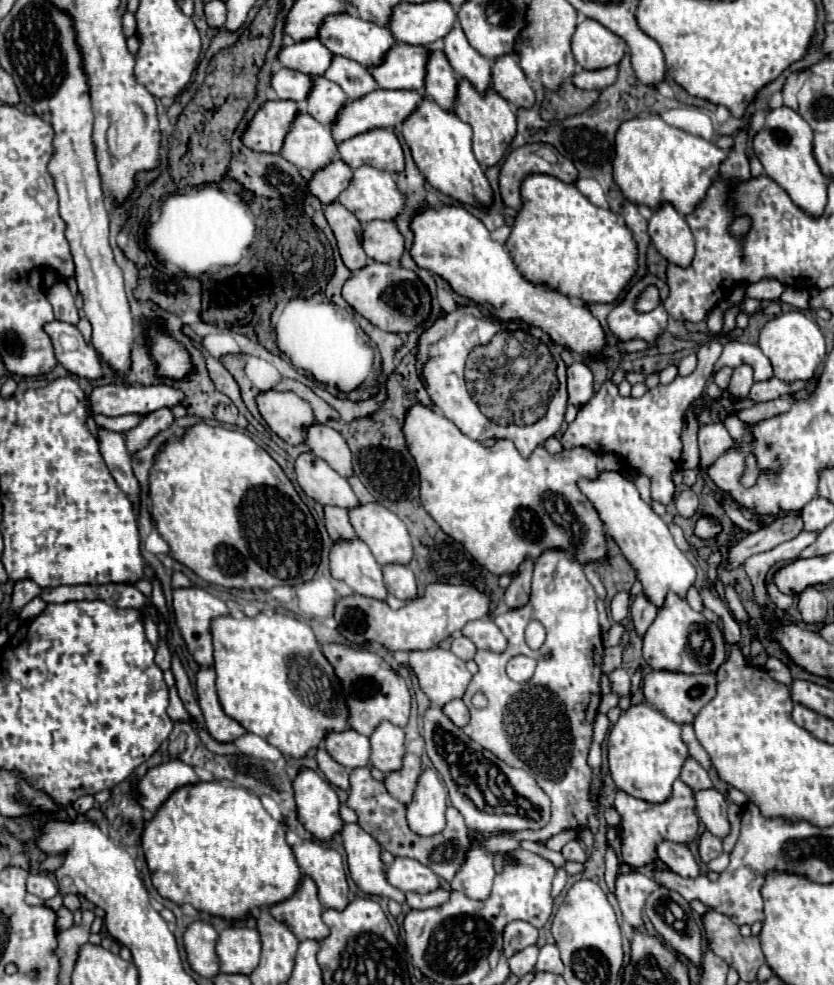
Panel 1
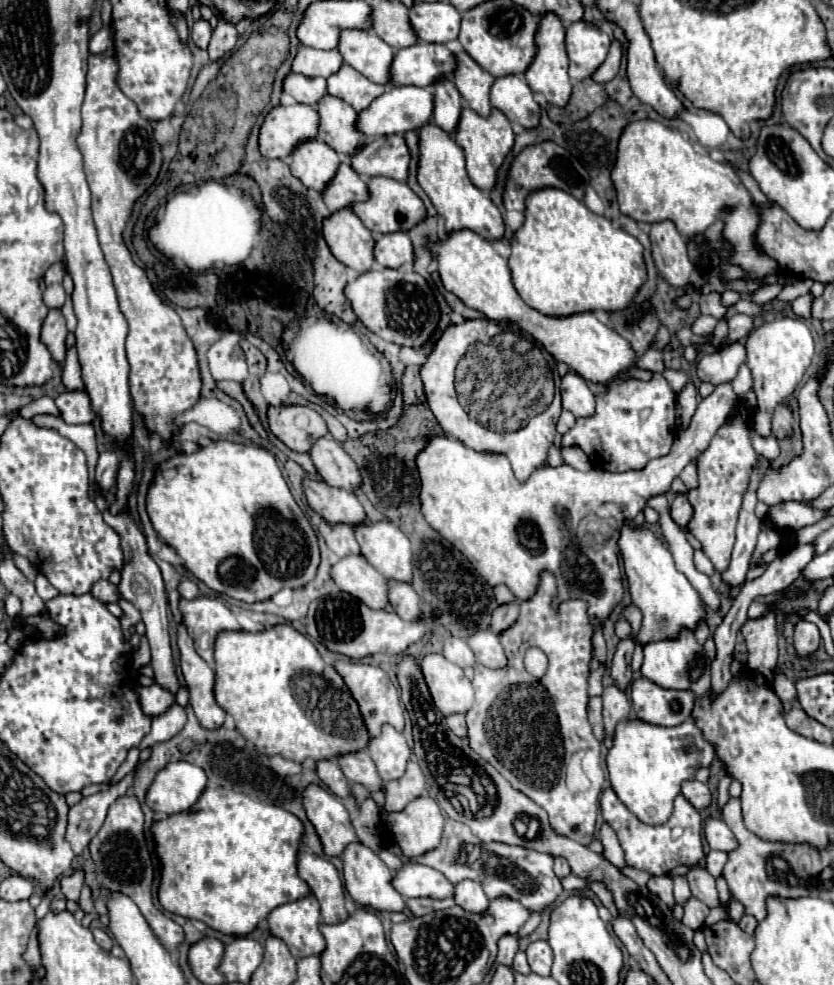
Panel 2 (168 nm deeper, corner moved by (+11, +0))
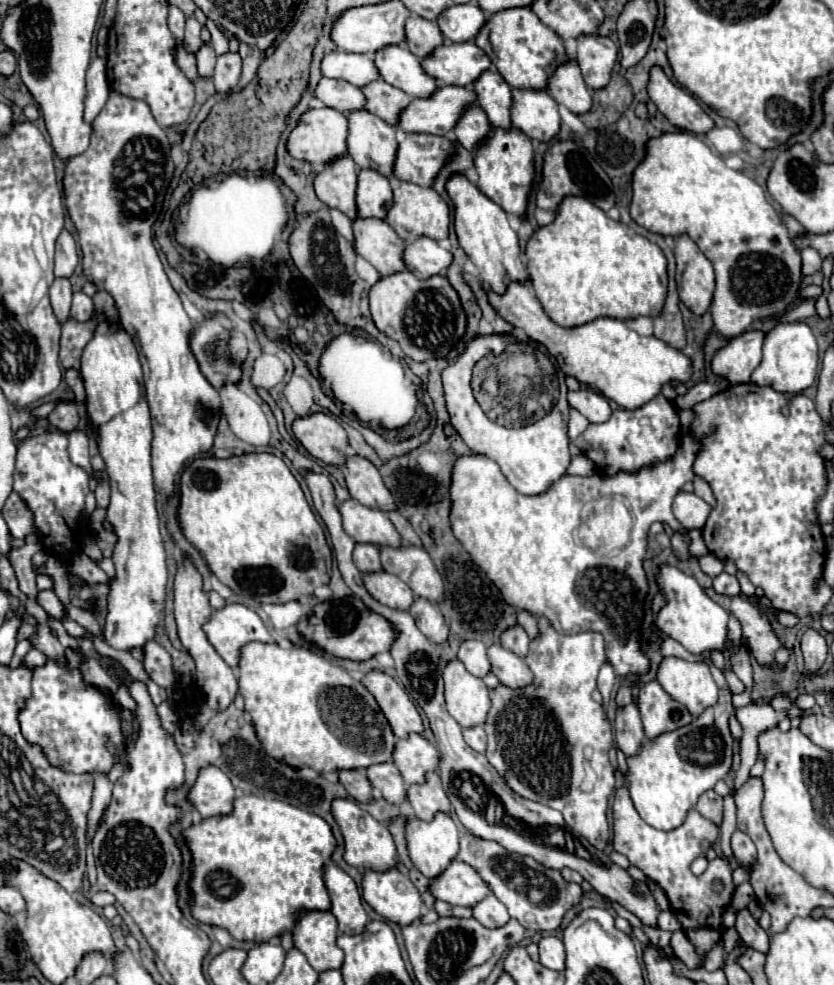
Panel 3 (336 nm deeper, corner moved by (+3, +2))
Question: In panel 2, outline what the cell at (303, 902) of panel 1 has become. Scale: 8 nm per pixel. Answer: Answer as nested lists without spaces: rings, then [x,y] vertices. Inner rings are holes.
[[[313,894],[281,904],[267,916],[271,934],[281,938],[295,958],[323,952],[325,940],[319,932],[319,922],[319,902]]]

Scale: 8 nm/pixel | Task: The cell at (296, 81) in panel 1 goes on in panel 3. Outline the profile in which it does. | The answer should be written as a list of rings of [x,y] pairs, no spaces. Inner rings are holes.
[[[321,78],[317,86],[317,98],[329,106],[339,110],[341,114],[349,114],[355,110],[365,110],[365,94],[361,88],[343,82],[343,80],[331,80],[331,78]]]

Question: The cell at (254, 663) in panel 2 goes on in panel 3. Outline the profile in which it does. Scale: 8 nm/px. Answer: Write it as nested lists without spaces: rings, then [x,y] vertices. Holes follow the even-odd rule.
[[[249,642],[241,652],[239,690],[245,698],[245,710],[253,718],[263,750],[281,764],[291,768],[309,766],[317,772],[339,772],[389,762],[393,756],[395,736],[373,694],[361,682],[355,682],[347,670],[333,666],[325,656],[307,648],[295,646],[285,650],[279,644]]]

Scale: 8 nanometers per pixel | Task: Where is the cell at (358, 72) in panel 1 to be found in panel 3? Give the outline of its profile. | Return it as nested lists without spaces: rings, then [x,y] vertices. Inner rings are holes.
[[[375,80],[361,90],[367,96],[365,108],[371,114],[383,118],[391,126],[397,126],[401,110],[405,110],[405,106],[409,106],[409,102],[411,102],[409,94],[405,94],[403,90],[387,84],[385,80]]]

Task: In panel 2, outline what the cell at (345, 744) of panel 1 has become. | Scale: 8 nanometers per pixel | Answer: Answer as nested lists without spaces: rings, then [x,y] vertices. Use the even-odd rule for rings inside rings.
[[[357,750],[357,752],[347,752],[347,754],[339,754],[337,756],[339,768],[343,770],[343,774],[351,780],[351,782],[359,782],[365,788],[373,790],[381,790],[383,788],[383,780],[379,778],[373,760],[369,758],[367,750]]]

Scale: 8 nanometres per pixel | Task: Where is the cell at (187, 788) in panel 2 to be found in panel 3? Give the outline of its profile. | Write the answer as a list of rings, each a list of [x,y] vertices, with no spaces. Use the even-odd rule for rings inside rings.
[[[215,766],[203,768],[193,790],[189,792],[189,800],[195,804],[203,818],[229,814],[233,810],[235,798],[237,792],[231,780]]]

